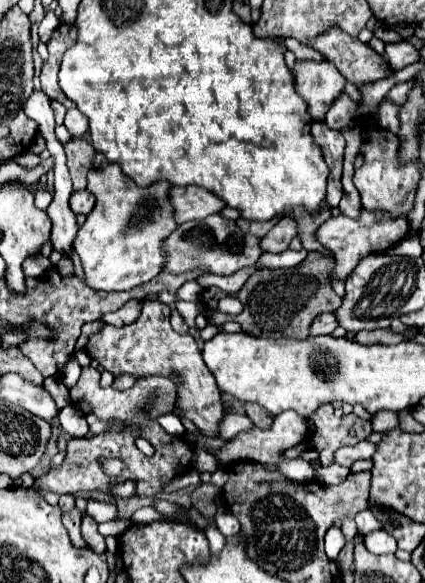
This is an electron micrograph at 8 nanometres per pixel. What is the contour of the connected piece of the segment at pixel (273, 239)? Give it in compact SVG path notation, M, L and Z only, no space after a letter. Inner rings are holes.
M283 217L275 223L275 227L261 239L261 251L283 253L289 247L289 241L297 235L297 223L293 217Z

